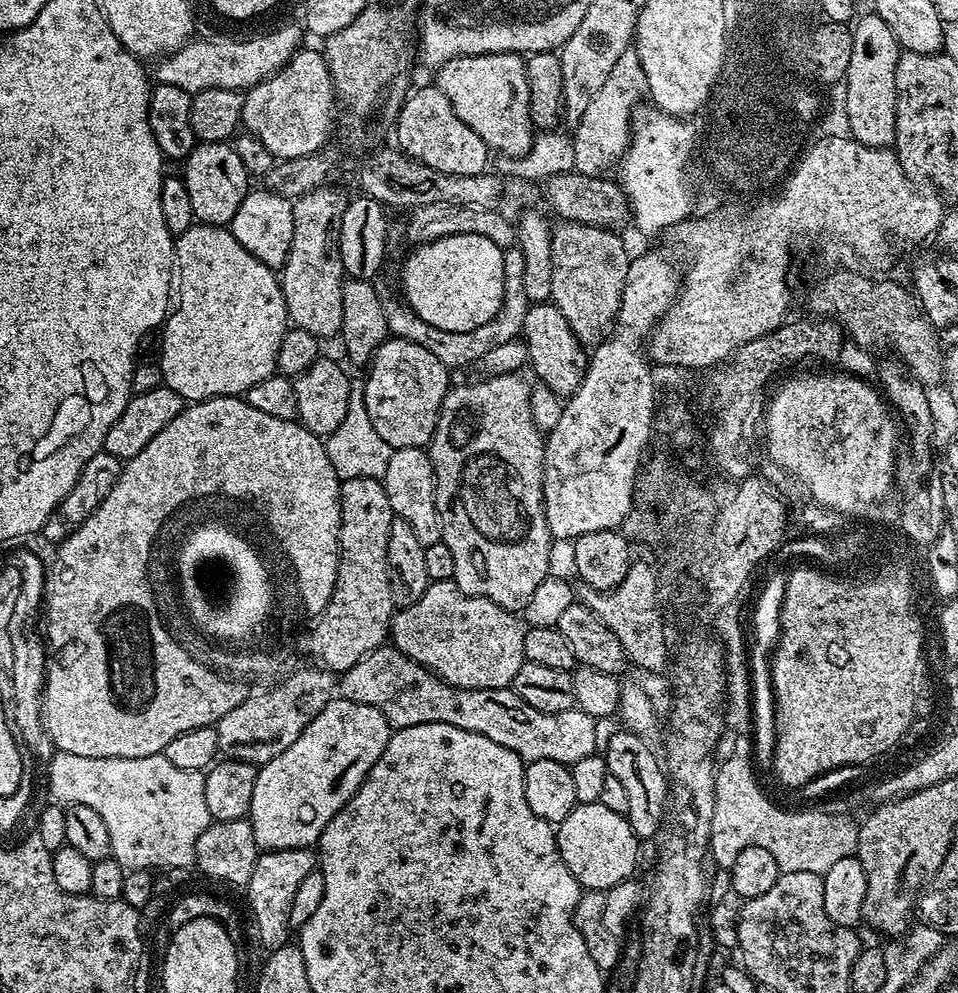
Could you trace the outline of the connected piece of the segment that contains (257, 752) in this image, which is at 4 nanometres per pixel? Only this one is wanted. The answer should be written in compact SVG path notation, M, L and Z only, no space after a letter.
M300 666L295 672L273 683L269 692L249 695L230 714L222 717L214 725L218 734L218 746L229 760L243 760L246 764L261 765L270 762L279 752L286 750L309 722L334 699L338 680L323 666L305 668Z

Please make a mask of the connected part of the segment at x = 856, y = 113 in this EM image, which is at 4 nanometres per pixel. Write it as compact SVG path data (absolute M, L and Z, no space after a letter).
M880 16L860 18L855 21L856 28L851 29L850 66L842 81L847 131L858 143L891 149L896 143L896 67L902 49Z

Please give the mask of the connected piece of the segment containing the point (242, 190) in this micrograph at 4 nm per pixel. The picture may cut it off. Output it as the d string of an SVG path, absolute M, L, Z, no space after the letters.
M228 142L197 143L188 159L183 161L182 168L182 179L186 182L186 191L190 193L190 203L194 205L197 221L217 226L231 225L234 214L238 214L238 206L242 206L250 191L250 174L242 158L238 158L235 147Z

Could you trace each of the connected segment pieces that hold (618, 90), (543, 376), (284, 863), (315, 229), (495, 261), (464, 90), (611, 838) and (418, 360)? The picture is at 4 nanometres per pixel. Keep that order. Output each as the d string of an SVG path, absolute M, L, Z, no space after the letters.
M629 50L614 62L614 70L610 70L610 78L594 94L594 102L586 106L586 114L578 122L571 137L574 148L575 171L584 175L599 176L607 173L607 168L617 163L628 147L630 139L630 121L634 109L637 107L636 100L645 99L648 90L646 74L642 70L640 60L635 51Z
M545 302L528 307L522 340L528 343L528 360L537 378L550 391L557 392L561 398L576 391L588 369L589 353L556 304Z
M307 848L274 850L273 852L264 850L257 855L254 874L250 874L246 892L248 892L248 904L252 907L252 920L256 923L256 932L260 935L260 944L264 950L281 948L283 944L289 943L290 902L294 902L294 894L302 878L306 878L306 874L310 874L317 864L317 857Z
M336 186L316 188L294 200L292 249L279 273L284 288L288 319L293 325L318 338L339 337L342 326L342 290L346 273L340 253L342 214L349 202Z
M454 234L428 244L417 244L411 251L404 264L402 296L408 308L416 312L423 322L438 326L438 330L463 333L486 326L486 322L498 314L498 306L502 306L504 297L504 249L490 242L490 238L482 238L482 234Z
M491 52L477 56L459 56L447 60L438 69L438 86L446 98L450 98L450 106L454 106L454 114L486 142L488 149L495 149L501 141L517 141L519 125L516 124L515 110L522 103L520 90L516 88L514 78L517 71L512 66L521 65L521 57L514 52Z
M577 804L575 810L556 828L556 841L558 850L562 854L562 862L566 862L570 874L574 874L581 889L605 893L610 886L629 879L637 871L638 837L628 825L627 816L614 814L614 810L606 810L606 806L601 804Z
M389 338L383 346L376 350L370 363L367 365L368 380L363 381L364 401L366 414L370 414L370 422L374 422L374 430L392 447L398 448L424 448L431 444L432 435L436 429L436 420L440 416L440 407L444 397L450 391L448 384L449 369L444 367L438 358L434 358L429 350L400 339Z

